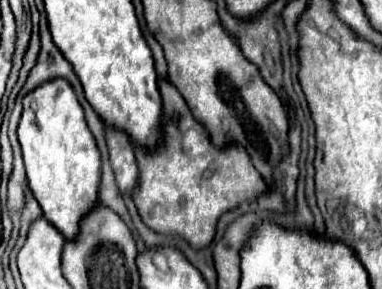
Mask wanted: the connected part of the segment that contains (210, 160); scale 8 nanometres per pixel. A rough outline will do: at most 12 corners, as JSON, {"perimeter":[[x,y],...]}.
{"perimeter":[[160,81],[164,145],[134,147],[134,203],[156,233],[206,249],[266,183],[216,149]]}

